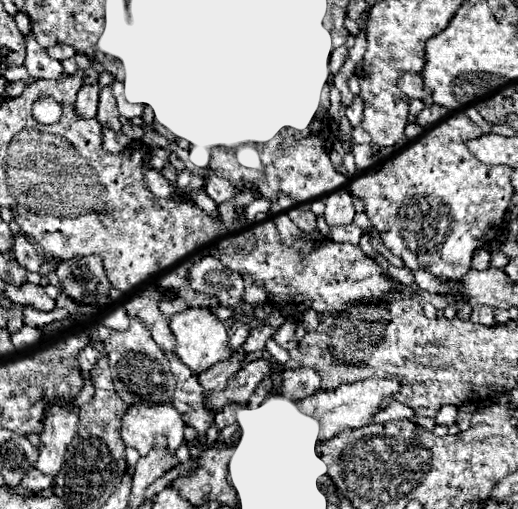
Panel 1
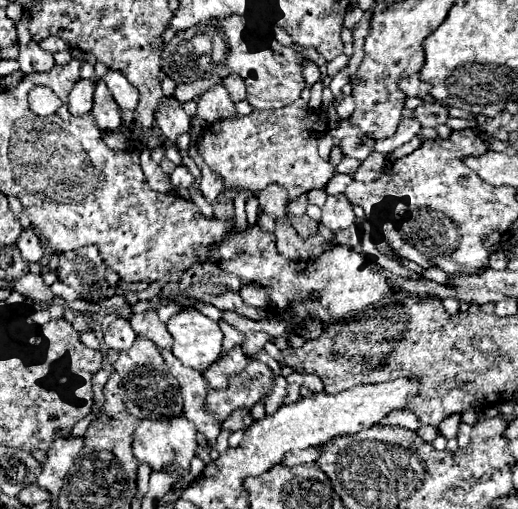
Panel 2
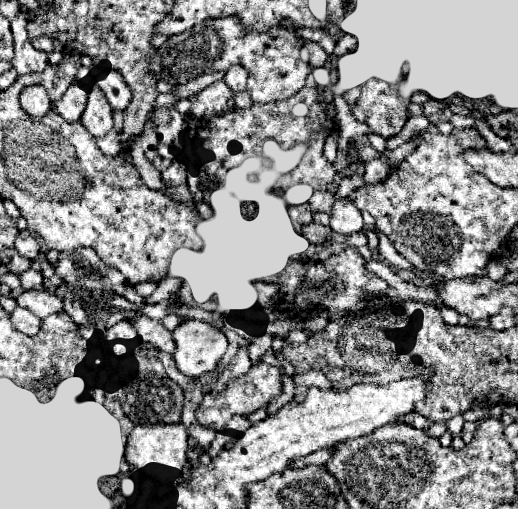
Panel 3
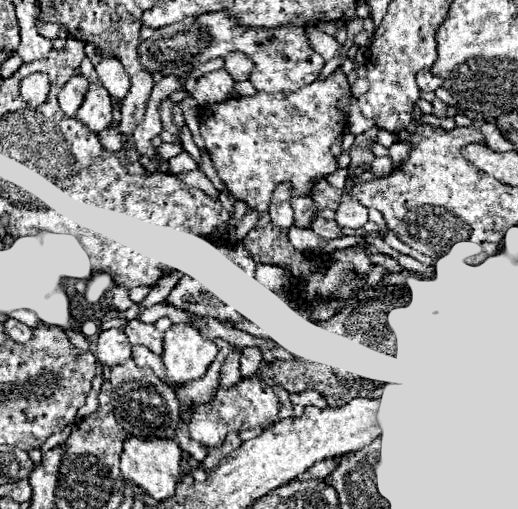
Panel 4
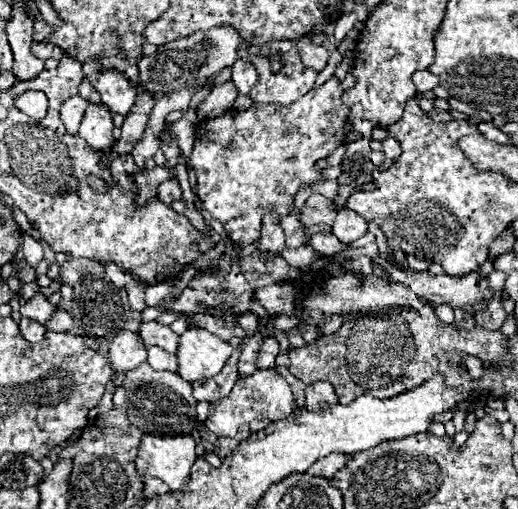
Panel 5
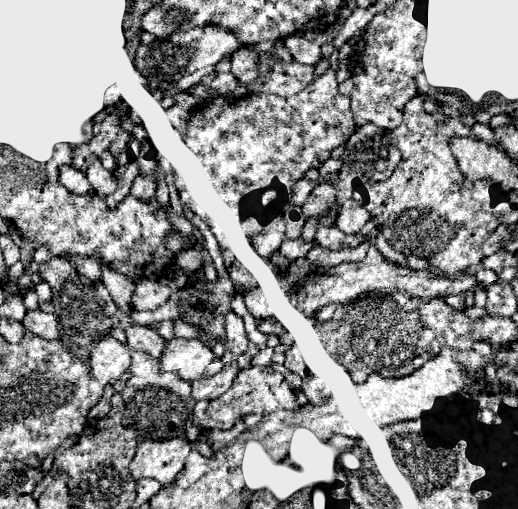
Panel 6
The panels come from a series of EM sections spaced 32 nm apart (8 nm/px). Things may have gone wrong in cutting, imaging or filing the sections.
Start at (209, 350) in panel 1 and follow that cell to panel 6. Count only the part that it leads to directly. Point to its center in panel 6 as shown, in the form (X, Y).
(187, 360)

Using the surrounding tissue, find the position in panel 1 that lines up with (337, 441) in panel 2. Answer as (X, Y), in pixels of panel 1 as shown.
(342, 440)

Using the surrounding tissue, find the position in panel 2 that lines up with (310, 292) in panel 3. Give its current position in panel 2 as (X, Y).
(304, 296)

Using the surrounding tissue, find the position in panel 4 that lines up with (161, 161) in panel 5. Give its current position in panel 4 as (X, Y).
(167, 139)

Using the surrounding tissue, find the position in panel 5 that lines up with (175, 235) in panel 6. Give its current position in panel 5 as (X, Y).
(196, 238)

